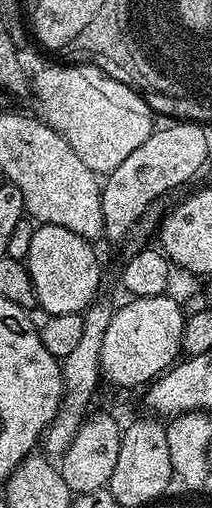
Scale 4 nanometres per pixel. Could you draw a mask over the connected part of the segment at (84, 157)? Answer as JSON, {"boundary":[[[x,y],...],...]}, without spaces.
{"boundary":[[[82,62],[79,68],[46,68],[38,77],[33,77],[32,92],[38,95],[38,104],[42,107],[40,111],[41,119],[52,130],[56,130],[76,150],[76,155],[88,170],[95,174],[108,174],[132,154],[132,150],[144,146],[148,138],[154,133],[156,127],[155,117],[150,108],[141,99],[129,100],[126,97],[126,88],[122,84],[117,84],[110,76],[105,76],[98,69],[99,65],[94,62]]]}

